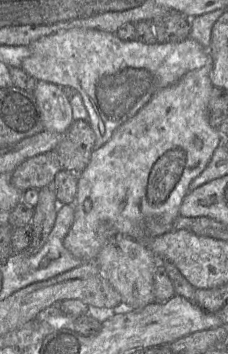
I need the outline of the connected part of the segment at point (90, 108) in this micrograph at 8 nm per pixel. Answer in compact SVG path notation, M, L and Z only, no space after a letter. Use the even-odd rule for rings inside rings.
M73 28L41 37L28 47L30 55L21 64L24 72L37 81L72 87L82 97L88 113L88 123L96 137L95 149L103 146L113 132L135 116L155 94L175 84L188 72L200 69L211 61L209 50L192 38L179 43L146 44L140 41L123 41L115 33L84 28Z

